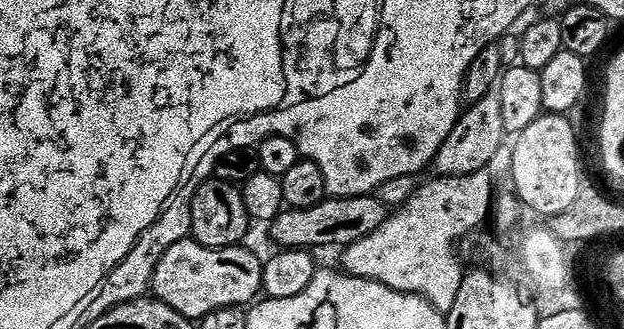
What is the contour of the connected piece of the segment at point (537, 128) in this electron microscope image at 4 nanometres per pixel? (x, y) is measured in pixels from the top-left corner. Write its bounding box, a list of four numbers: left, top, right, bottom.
[513,115,583,219]

